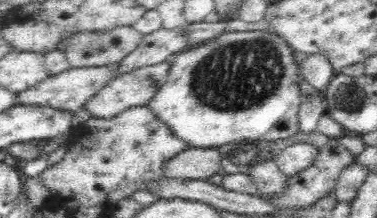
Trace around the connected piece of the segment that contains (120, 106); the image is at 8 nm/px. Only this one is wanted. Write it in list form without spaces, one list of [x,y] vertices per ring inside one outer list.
[[[163,61],[117,75],[88,98],[84,108],[93,118],[107,120],[126,109],[147,106],[156,90],[167,81],[169,69],[169,63]]]

